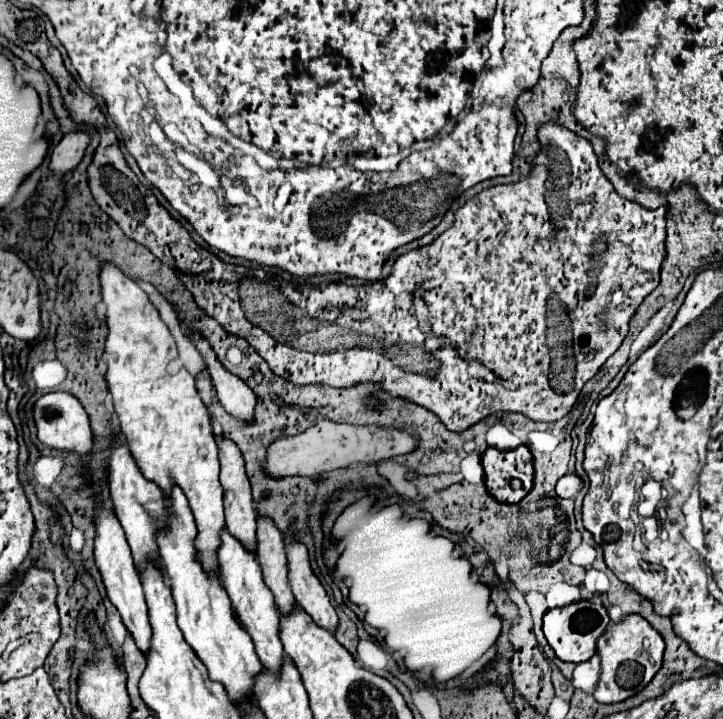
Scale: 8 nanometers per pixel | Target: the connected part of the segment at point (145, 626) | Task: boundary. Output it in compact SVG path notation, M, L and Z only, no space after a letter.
M97 505L97 519L95 519L95 523L97 523L95 563L97 563L97 567L99 567L101 575L103 575L107 597L115 605L115 609L119 611L119 617L121 617L125 629L133 635L137 647L145 653L145 651L149 651L149 639L151 639L153 631L149 627L149 617L147 617L149 613L147 613L147 607L145 607L145 595L141 591L141 581L139 581L139 575L135 571L131 549L127 545L123 527L117 521L117 517L111 511L107 511L103 505Z

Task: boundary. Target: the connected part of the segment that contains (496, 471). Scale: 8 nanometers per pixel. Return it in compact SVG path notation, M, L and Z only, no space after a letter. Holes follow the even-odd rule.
M525 445L513 451L499 451L489 447L483 455L485 485L489 493L501 503L519 503L533 487L533 459ZM511 479L519 479L523 487L519 491L511 489Z

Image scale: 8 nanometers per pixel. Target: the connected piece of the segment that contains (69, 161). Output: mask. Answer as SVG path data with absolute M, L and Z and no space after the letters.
M71 131L63 135L63 139L59 141L59 145L55 147L51 155L49 169L59 175L73 171L83 159L83 153L89 143L91 143L91 135L87 131Z

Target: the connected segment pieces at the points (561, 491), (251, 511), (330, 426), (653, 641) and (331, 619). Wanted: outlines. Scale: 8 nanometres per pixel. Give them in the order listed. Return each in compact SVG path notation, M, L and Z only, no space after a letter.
M565 475L557 481L557 487L555 487L555 493L561 497L561 499L569 499L569 497L575 497L579 491L583 489L583 481L577 477L577 475Z
M217 439L219 443L219 461L221 461L221 487L225 491L225 521L227 521L227 531L239 541L243 543L251 553L255 553L257 549L257 511L253 507L253 499L251 499L251 487L245 475L245 463L241 457L241 451L237 449L237 445L233 445L233 441L229 439Z
M317 421L313 427L309 427L303 433L297 435L283 435L275 439L269 445L267 457L261 463L261 469L265 475L273 479L283 479L283 477L315 477L321 471L333 471L347 467L351 463L359 461L381 461L381 459L391 459L397 455L407 455L417 449L417 439L409 435L407 431L399 431L395 427L379 427L379 425L339 425L335 421Z
M629 615L617 625L609 625L605 635L597 643L601 655L601 679L593 693L599 703L621 703L637 695L663 665L665 641L641 615Z
M287 543L285 547L287 561L289 561L289 583L295 595L297 605L305 609L305 613L317 623L319 627L325 627L327 631L335 631L339 625L339 617L329 603L329 597L319 583L319 579L313 575L313 569L309 565L309 555L305 545L301 543Z

